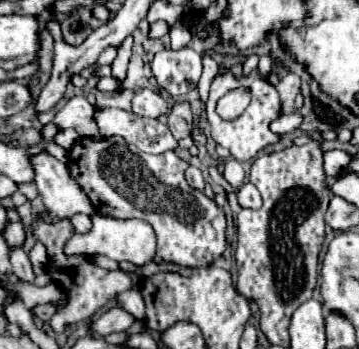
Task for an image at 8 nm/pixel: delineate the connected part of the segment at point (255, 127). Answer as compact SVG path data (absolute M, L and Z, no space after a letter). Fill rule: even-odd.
M221 71L221 75L217 75L211 83L211 91L209 91L209 99L205 103L205 109L207 109L207 119L209 119L209 125L211 125L211 137L215 139L215 143L227 147L231 151L231 157L235 157L237 161L247 161L251 157L255 157L261 149L265 149L269 143L275 143L279 139L279 135L271 133L269 129L269 123L273 119L279 117L279 109L281 109L281 101L279 101L279 95L277 95L277 89L259 77L257 71L251 73L251 77L241 77L241 79L235 79L229 71ZM237 87L247 87L251 91L251 103L249 107L245 109L245 113L235 119L235 121L223 121L217 113L215 113L215 103L219 97L223 97L227 91L231 89L237 89Z

